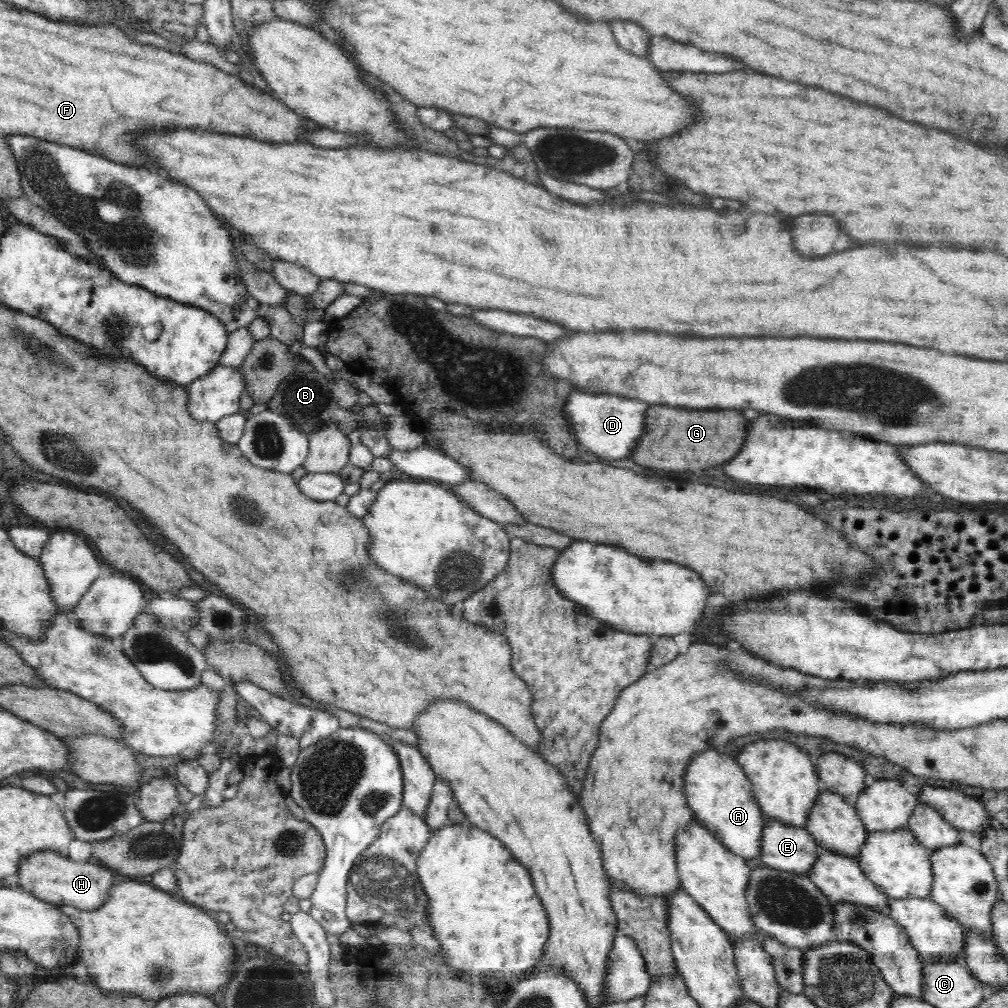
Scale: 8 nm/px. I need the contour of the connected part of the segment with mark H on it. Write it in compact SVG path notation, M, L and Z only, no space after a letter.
M38 851L20 860L17 870L19 888L26 893L43 900L60 905L72 905L80 910L96 910L104 904L114 883L116 872L95 861L78 863L69 856L62 856L56 851Z

